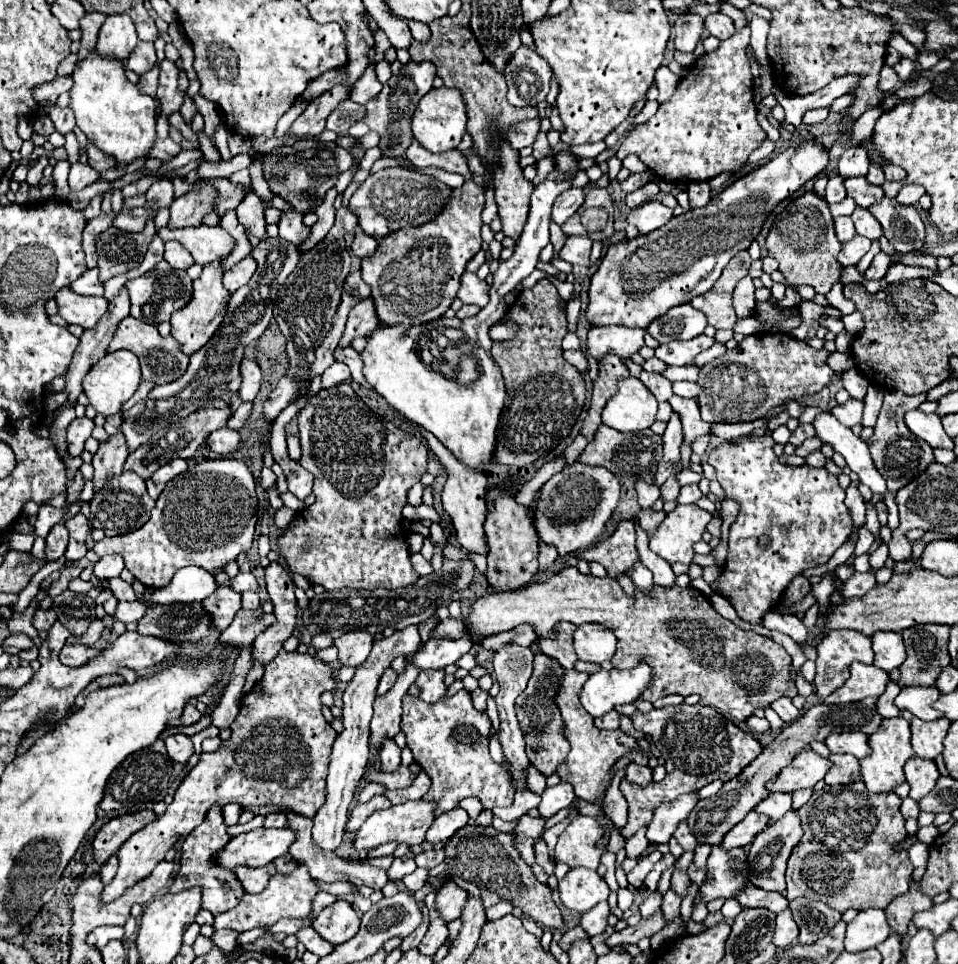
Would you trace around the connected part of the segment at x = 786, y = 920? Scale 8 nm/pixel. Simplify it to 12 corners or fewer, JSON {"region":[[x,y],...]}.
{"region":[[786,908],[776,916],[774,944],[792,946],[798,940],[798,924]]}

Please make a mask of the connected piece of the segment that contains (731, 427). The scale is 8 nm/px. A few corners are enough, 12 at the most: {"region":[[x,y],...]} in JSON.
{"region":[[768,418],[712,424],[712,434],[734,440],[766,426]]}

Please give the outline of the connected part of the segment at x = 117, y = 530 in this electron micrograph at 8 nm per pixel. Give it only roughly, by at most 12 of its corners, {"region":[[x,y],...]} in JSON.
{"region":[[130,470],[90,500],[106,536],[138,530],[154,500]]}

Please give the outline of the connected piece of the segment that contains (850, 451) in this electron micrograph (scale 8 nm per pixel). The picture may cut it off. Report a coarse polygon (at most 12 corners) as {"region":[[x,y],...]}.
{"region":[[830,412],[814,420],[816,436],[846,458],[860,484],[882,500],[886,480],[868,444]]}

